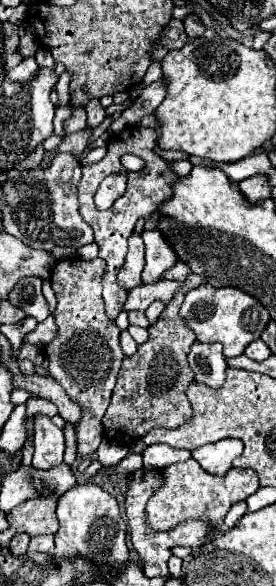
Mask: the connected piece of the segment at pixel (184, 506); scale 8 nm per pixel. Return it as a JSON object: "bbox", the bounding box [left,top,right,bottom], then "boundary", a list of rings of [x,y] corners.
{"bbox":[146,459,260,533],"boundary":[[[188,459],[182,463],[168,465],[160,469],[160,479],[162,485],[152,493],[152,497],[146,503],[146,523],[154,531],[170,531],[178,523],[186,519],[198,519],[206,521],[212,527],[212,533],[222,533],[224,527],[224,517],[228,509],[244,501],[248,495],[252,495],[260,485],[258,485],[258,475],[252,469],[236,469],[232,467],[226,475],[212,475],[200,467],[196,459]]]}

